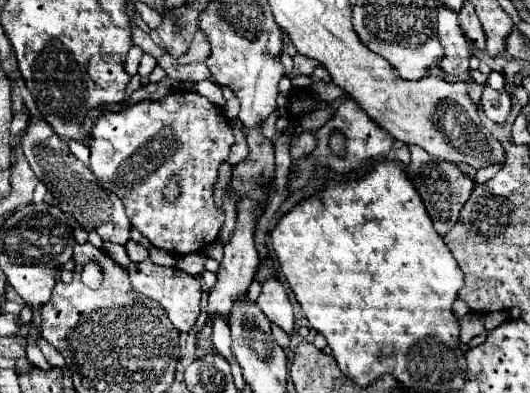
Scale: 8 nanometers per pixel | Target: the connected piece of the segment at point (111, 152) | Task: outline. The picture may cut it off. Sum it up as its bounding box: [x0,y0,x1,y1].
[90,91,232,257]

